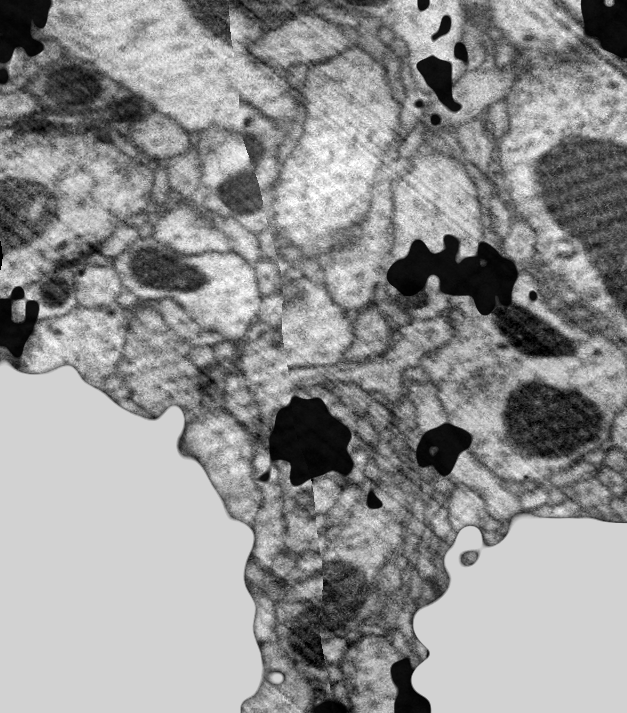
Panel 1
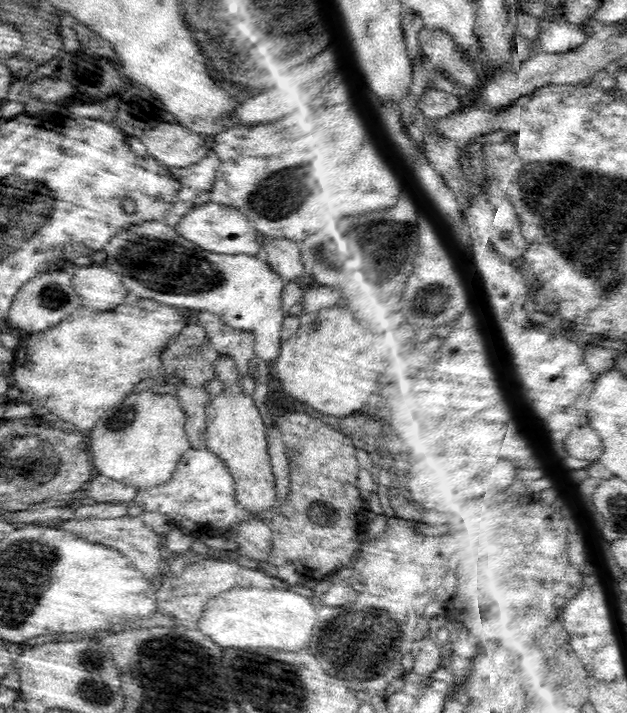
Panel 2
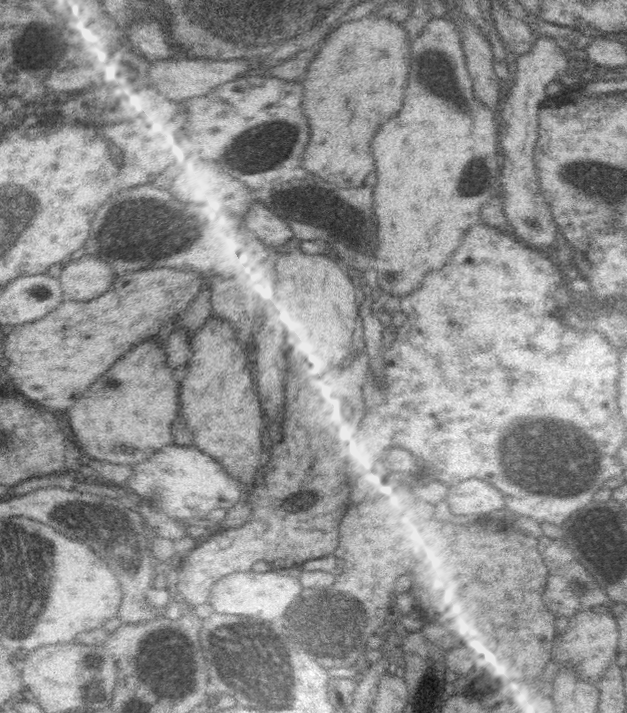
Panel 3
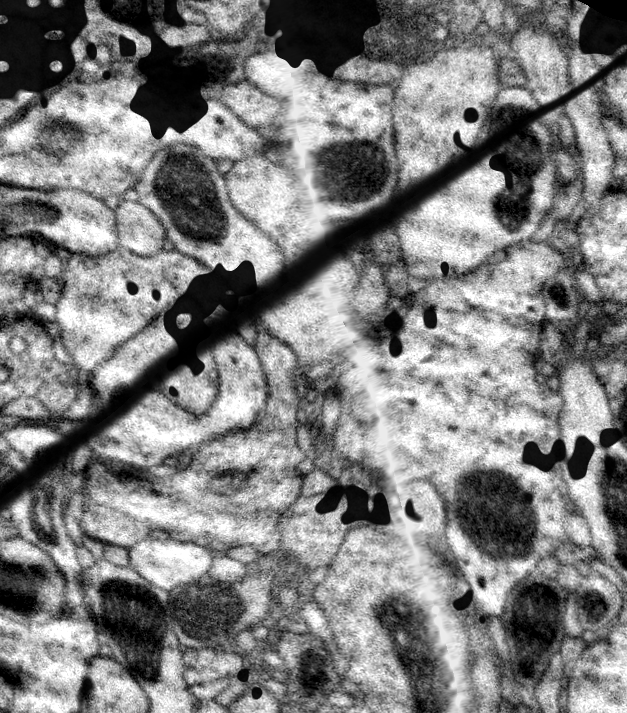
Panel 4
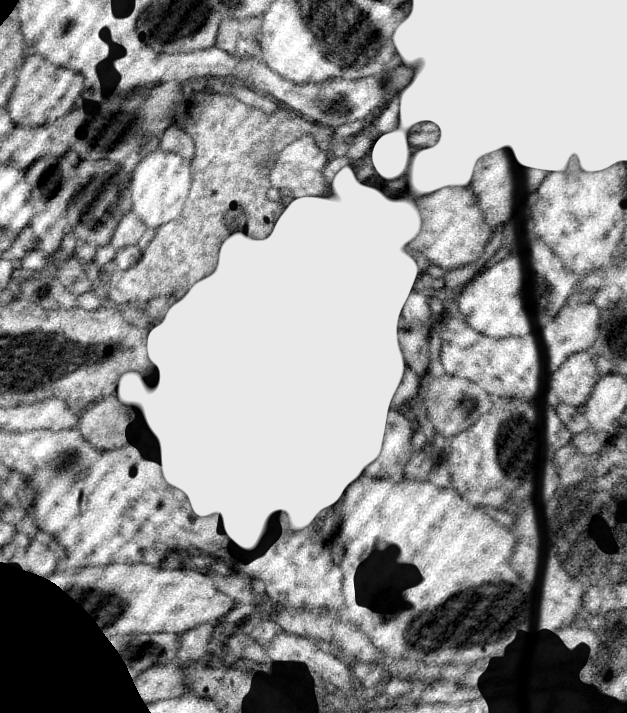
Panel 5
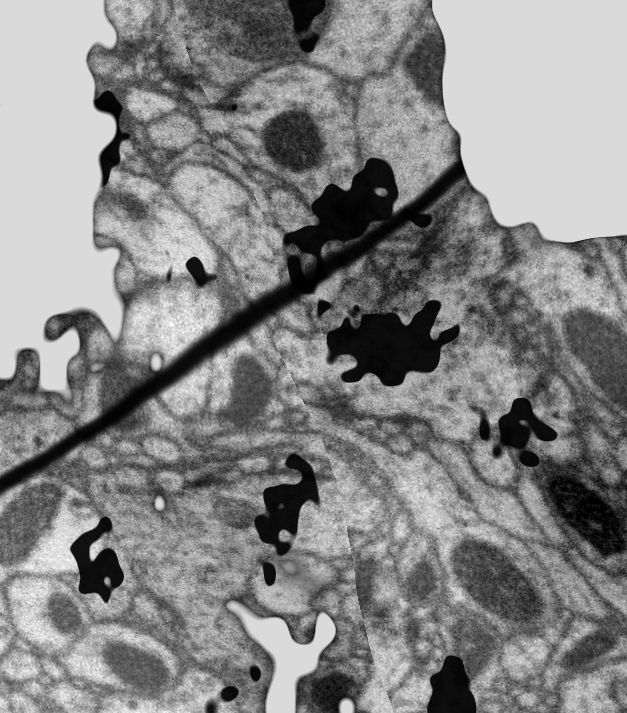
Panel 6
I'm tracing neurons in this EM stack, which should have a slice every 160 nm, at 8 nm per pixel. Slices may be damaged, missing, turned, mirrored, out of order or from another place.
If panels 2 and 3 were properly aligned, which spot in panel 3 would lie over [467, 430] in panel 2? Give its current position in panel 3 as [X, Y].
[455, 419]

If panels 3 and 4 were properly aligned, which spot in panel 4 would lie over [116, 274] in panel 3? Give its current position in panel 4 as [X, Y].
[163, 243]

